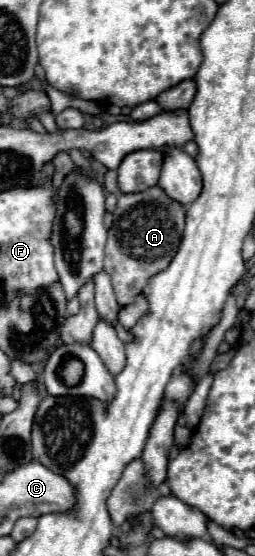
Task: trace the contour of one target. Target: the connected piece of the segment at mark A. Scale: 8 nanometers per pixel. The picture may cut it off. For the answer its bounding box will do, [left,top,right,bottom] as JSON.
[105,188,185,306]

